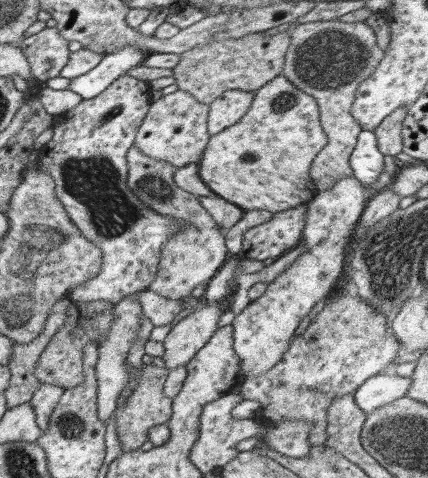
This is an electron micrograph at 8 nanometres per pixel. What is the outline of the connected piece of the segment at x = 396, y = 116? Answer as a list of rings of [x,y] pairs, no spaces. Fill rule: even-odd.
[[[398,109],[391,112],[375,128],[373,133],[376,135],[377,147],[383,154],[396,154],[402,150],[402,129],[405,116],[405,109]]]

